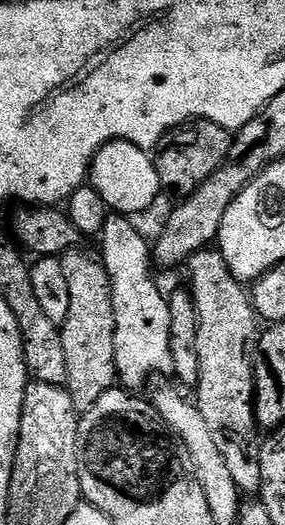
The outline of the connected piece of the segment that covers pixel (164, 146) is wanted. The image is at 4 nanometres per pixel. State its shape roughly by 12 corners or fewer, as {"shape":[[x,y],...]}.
{"shape":[[171,128],[153,157],[162,192],[191,196],[228,158],[232,133]]}

